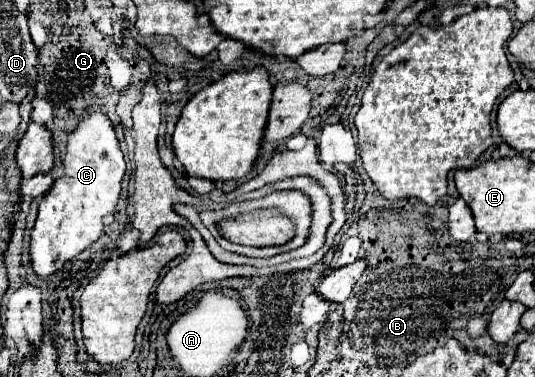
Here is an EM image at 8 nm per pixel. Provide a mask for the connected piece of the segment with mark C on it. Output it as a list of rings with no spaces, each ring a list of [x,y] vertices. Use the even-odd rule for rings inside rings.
[[[101,110],[85,112],[79,118],[73,132],[69,132],[63,168],[65,168],[65,174],[61,178],[57,178],[55,184],[43,196],[43,200],[39,204],[39,214],[37,214],[35,226],[31,230],[31,248],[29,248],[31,264],[39,276],[47,276],[47,274],[61,270],[63,262],[71,260],[73,256],[83,252],[89,244],[93,244],[103,232],[103,220],[115,210],[115,204],[117,204],[117,198],[121,192],[123,174],[125,174],[125,160],[123,160],[123,152],[119,148],[119,140],[115,136],[115,126]]]

